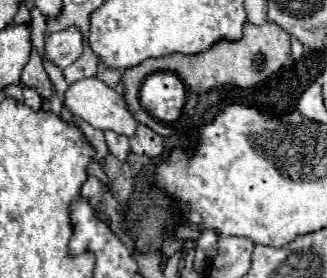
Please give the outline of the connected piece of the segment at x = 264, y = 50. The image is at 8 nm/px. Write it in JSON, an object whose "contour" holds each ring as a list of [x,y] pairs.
{"contour":[[[265,22],[261,26],[255,26],[255,24],[245,24],[243,28],[243,38],[239,42],[221,42],[221,44],[215,44],[213,48],[209,48],[209,52],[201,52],[201,56],[181,56],[181,54],[173,54],[173,56],[163,56],[161,60],[145,60],[133,68],[129,68],[125,74],[123,74],[123,82],[125,82],[125,102],[127,102],[127,108],[133,112],[133,116],[149,126],[153,132],[169,138],[173,136],[177,130],[173,126],[167,126],[167,124],[161,124],[161,122],[153,122],[153,118],[141,108],[139,104],[139,90],[143,86],[143,80],[157,72],[157,70],[173,70],[173,74],[177,74],[183,84],[203,96],[215,88],[221,88],[221,86],[235,86],[235,88],[251,88],[259,82],[263,82],[265,78],[269,78],[271,74],[279,72],[283,68],[283,64],[287,62],[289,58],[289,34],[283,32],[281,28],[277,28],[277,24],[273,22]]]}

